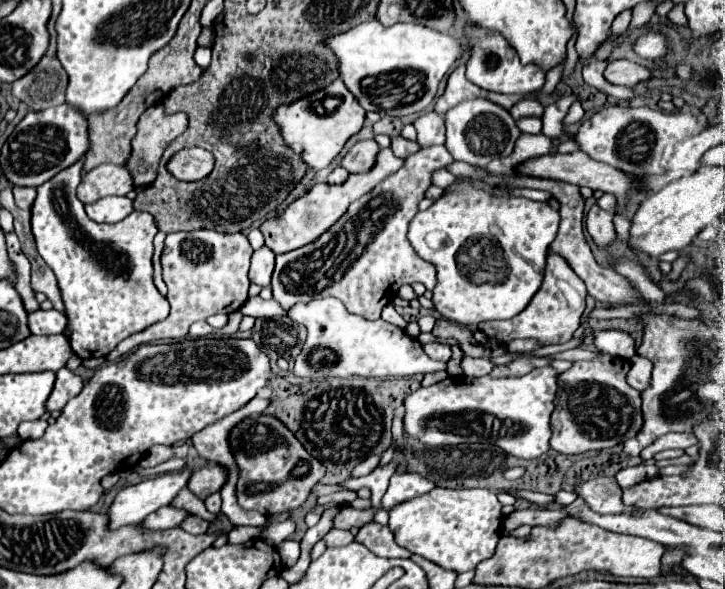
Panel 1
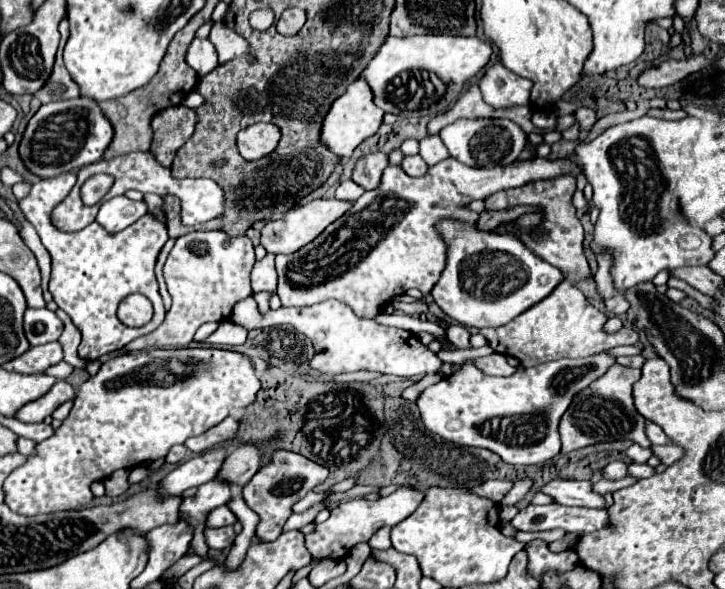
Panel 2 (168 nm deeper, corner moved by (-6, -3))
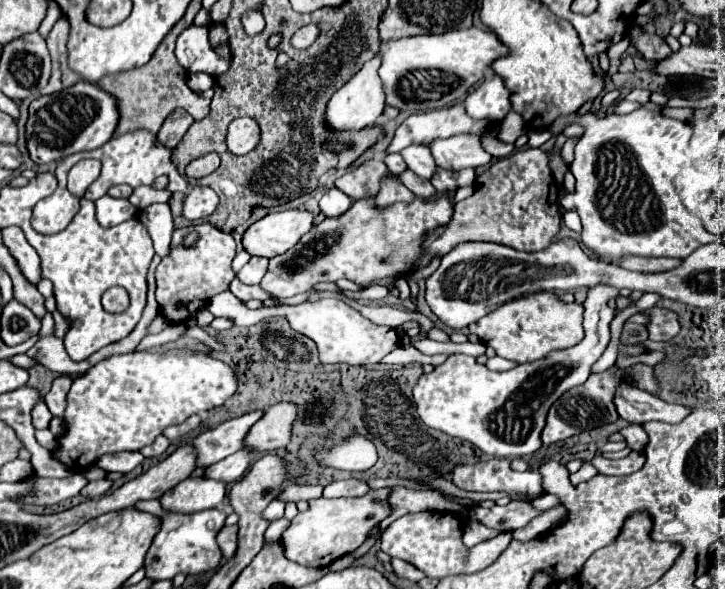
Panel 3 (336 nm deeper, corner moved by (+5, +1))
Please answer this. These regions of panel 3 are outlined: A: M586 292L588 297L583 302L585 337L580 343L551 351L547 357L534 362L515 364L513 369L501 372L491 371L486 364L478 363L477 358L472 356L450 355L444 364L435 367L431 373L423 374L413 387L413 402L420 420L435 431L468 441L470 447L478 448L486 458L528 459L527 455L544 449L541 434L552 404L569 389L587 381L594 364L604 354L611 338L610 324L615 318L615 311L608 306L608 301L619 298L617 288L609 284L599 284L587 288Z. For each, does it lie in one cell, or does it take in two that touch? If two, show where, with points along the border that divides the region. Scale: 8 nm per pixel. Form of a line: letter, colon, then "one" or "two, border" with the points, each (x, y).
A: one

